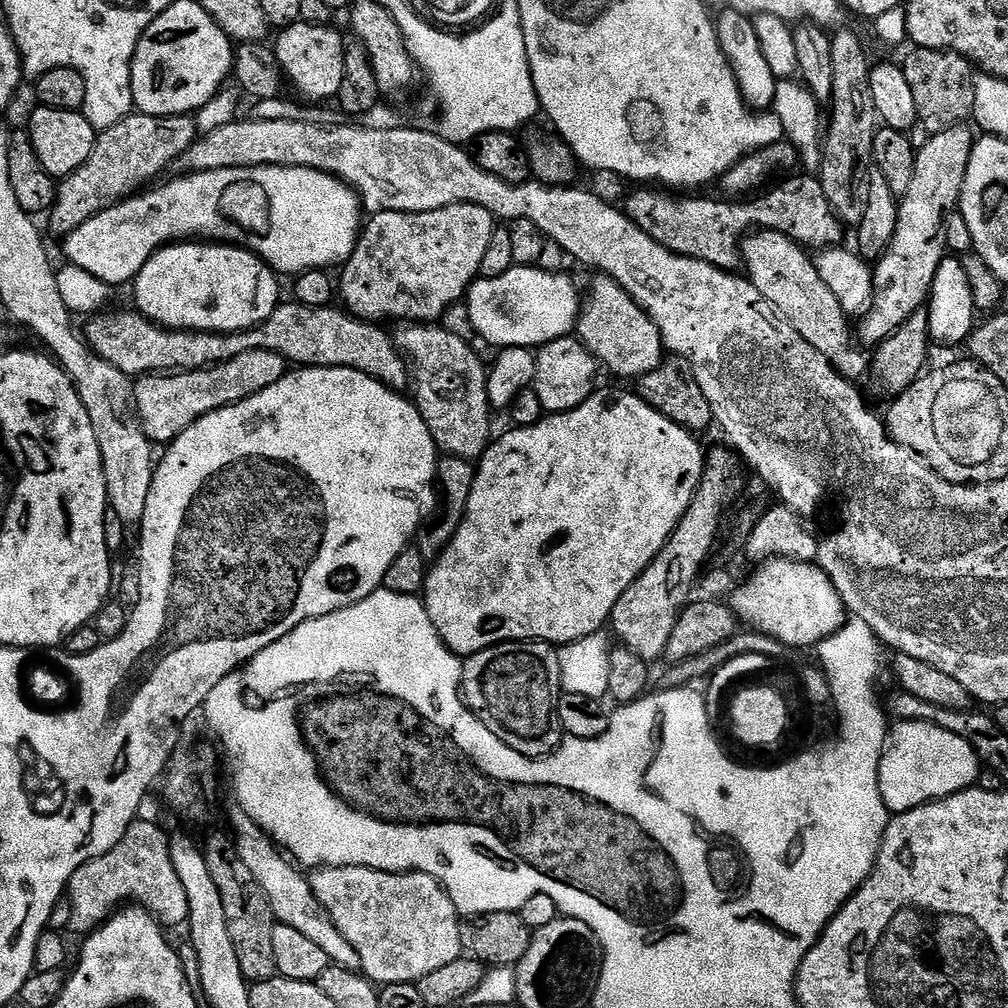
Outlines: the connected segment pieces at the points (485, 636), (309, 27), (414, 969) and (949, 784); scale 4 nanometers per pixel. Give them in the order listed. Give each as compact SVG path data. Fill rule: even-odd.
M597 390L574 410L548 414L537 424L525 428L513 427L511 431L505 436L497 435L475 465L476 477L466 502L462 526L458 526L446 550L442 550L439 558L429 567L424 583L422 599L424 608L430 614L430 622L434 630L438 630L443 644L461 658L478 654L495 644L506 644L509 640L543 640L546 644L563 646L595 637L611 621L618 598L626 594L628 587L644 573L646 566L650 566L662 546L666 546L670 534L674 534L678 522L682 522L688 513L690 502L704 476L706 452L700 449L696 441L699 439L687 428L670 422L670 418L651 408L635 391Z
M292 24L290 27L283 29L279 33L280 36L274 43L274 51L280 69L284 71L285 81L289 85L296 87L296 92L301 101L304 102L328 102L328 99L339 97L342 90L342 77L346 74L346 40L343 40L338 33L335 32L335 27L327 24Z
M321 866L311 873L312 889L318 902L328 913L338 930L358 950L360 972L373 984L410 984L420 980L430 970L439 970L461 959L461 917L442 884L425 872L376 872L358 866Z
M901 720L891 729L888 743L884 745L884 752L880 755L878 786L882 802L889 813L899 814L965 792L979 781L981 775L982 761L976 757L975 750L970 746L970 742L966 742L966 738L958 738L958 734L950 734L950 730L942 730L942 726L934 726L930 722Z

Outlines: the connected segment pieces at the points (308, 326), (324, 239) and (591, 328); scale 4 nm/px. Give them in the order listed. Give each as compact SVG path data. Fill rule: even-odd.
M281 302L266 322L247 332L181 332L175 328L164 328L136 310L112 312L109 316L93 315L82 335L94 354L110 362L110 366L118 366L118 370L130 378L193 372L230 362L232 358L238 358L238 354L246 354L250 350L270 350L292 366L349 368L381 380L388 388L407 389L410 365L397 348L393 333L387 332L384 329L387 327L379 323L359 320L357 316L337 308L311 308L305 304Z
M250 166L249 168L227 168L226 170L208 170L206 172L180 174L172 179L176 180L170 181L169 184L161 183L159 186L149 187L143 194L130 196L126 200L121 200L119 204L112 204L109 208L103 208L98 214L94 214L94 218L82 222L82 226L78 226L78 230L74 230L68 236L63 237L62 244L64 244L65 261L68 264L73 264L82 270L86 270L86 274L94 274L94 278L98 278L110 286L116 286L116 284L131 285L142 270L142 266L146 266L146 262L160 248L166 247L167 244L192 242L199 238L204 242L234 244L238 248L244 248L247 252L253 252L255 256L259 256L273 272L277 274L285 272L289 278L295 278L300 273L309 272L315 268L328 270L333 267L331 264L343 265L351 258L352 252L356 249L356 242L360 238L362 231L362 219L360 220L360 216L362 217L362 203L356 191L348 187L343 180L338 180L335 176L319 172L313 168Z
M596 274L592 280L592 293L587 293L580 310L578 339L616 376L635 381L650 374L666 359L666 349L658 326L638 306L638 302L626 292L619 282L610 275ZM580 332L580 333L579 333Z

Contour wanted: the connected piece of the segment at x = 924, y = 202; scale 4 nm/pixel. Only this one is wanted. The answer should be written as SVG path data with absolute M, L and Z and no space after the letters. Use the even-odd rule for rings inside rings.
M963 123L950 130L933 132L927 137L924 148L922 144L917 151L914 179L910 181L910 190L898 204L898 226L894 238L886 254L874 264L876 292L868 315L858 324L858 336L865 345L880 345L929 303L938 266L948 252L944 220L951 212L957 211L962 182L966 182L966 166L970 166L974 135L973 129L968 127Z

